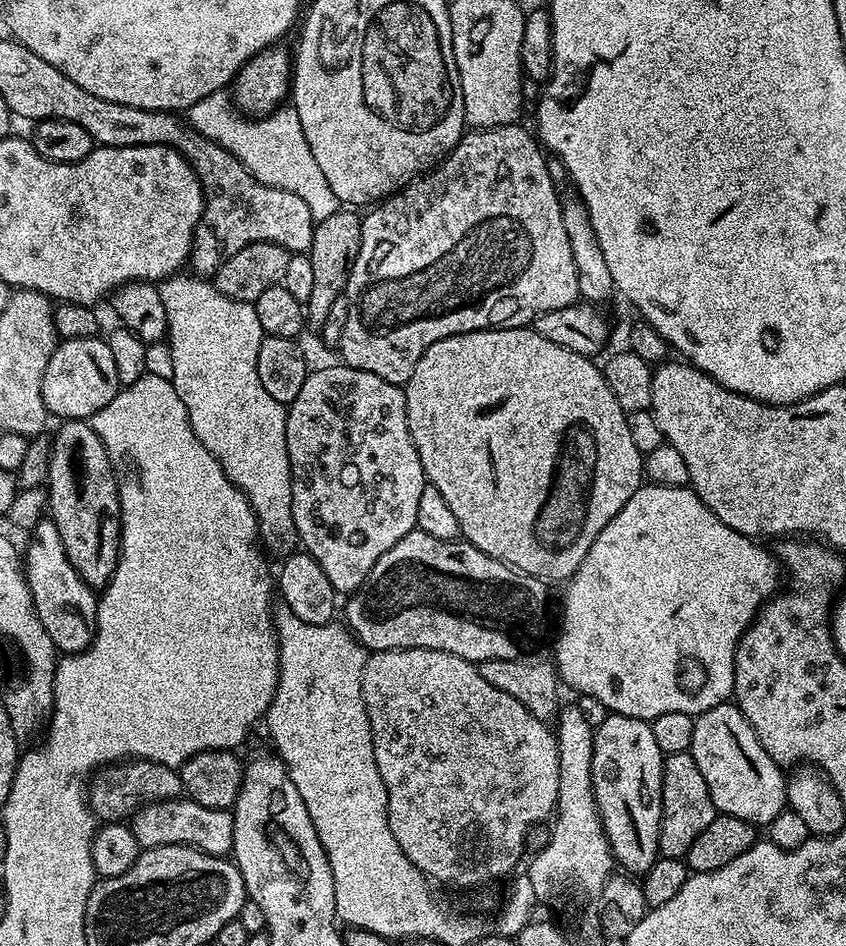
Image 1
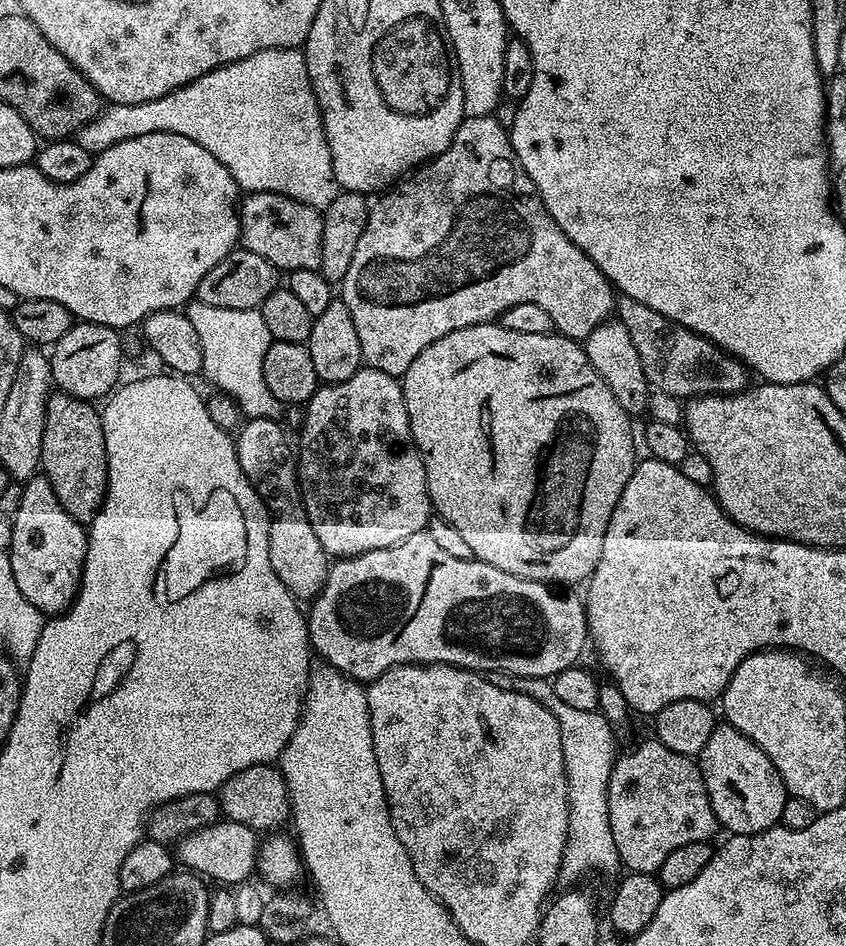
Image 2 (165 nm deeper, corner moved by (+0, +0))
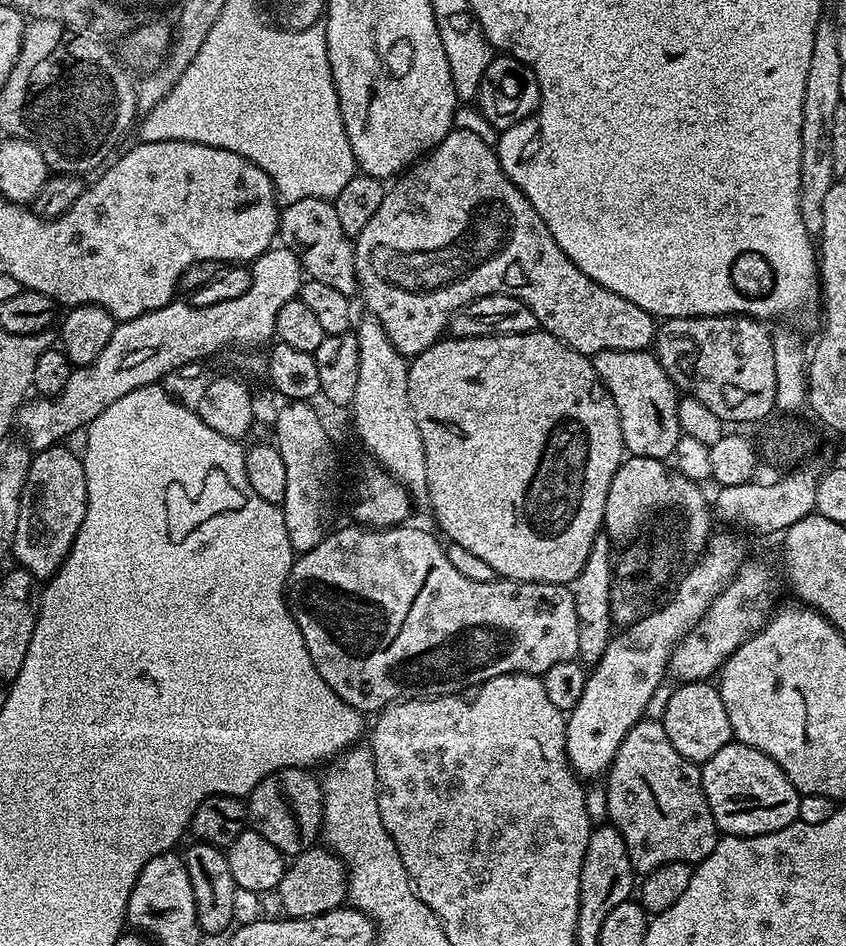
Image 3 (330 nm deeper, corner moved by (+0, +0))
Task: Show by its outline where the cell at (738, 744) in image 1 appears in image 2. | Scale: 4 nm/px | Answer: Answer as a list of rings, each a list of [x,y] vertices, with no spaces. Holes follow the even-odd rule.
[[[726,722],[717,723],[706,746],[700,751],[698,763],[710,806],[721,829],[729,828],[729,833],[749,836],[780,824],[782,806],[786,806],[789,797],[788,791],[770,758],[762,754],[762,750],[758,750],[758,746],[754,746],[746,734],[734,730]]]

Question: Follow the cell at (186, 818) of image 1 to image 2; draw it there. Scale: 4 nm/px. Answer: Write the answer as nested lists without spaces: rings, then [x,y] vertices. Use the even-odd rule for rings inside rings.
[[[223,818],[215,824],[206,826],[202,830],[194,830],[180,843],[175,845],[174,856],[180,860],[185,869],[196,873],[205,881],[213,882],[220,886],[235,886],[253,879],[258,868],[258,834],[250,826],[242,826],[242,822],[225,820]]]

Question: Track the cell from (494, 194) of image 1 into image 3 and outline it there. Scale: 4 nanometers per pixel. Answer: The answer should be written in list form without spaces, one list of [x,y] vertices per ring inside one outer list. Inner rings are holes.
[[[460,126],[453,127],[452,131],[446,134],[446,138],[442,138],[442,142],[438,142],[436,148],[411,165],[393,184],[396,185],[393,188],[391,185],[385,191],[382,206],[378,206],[378,210],[374,210],[374,218],[370,218],[364,229],[360,231],[359,236],[355,237],[356,278],[359,284],[359,295],[364,295],[364,304],[372,311],[369,312],[371,319],[377,320],[382,326],[382,330],[386,330],[390,342],[394,342],[396,349],[405,358],[425,352],[431,344],[435,344],[449,331],[452,317],[460,309],[466,307],[472,300],[490,294],[510,294],[514,298],[526,302],[526,306],[530,306],[530,310],[534,310],[539,327],[543,331],[589,358],[606,350],[643,352],[653,347],[658,327],[657,317],[642,310],[642,306],[634,306],[634,302],[614,294],[614,290],[606,290],[606,286],[594,282],[589,276],[582,274],[582,270],[578,270],[578,266],[574,266],[574,262],[570,262],[570,258],[562,250],[562,246],[558,246],[558,242],[554,242],[554,234],[550,234],[550,230],[546,230],[546,222],[542,222],[542,218],[538,218],[538,210],[534,210],[534,206],[530,206],[530,198],[526,198],[526,194],[522,194],[522,190],[518,190],[518,186],[514,186],[514,182],[502,170],[495,147],[491,143],[487,144],[478,133],[471,132],[468,128],[460,128]]]

